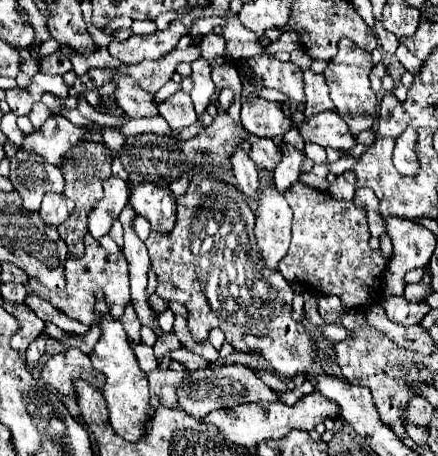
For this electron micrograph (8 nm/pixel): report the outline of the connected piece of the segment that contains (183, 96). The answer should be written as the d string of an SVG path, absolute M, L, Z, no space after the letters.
M179 91L179 93L171 95L169 99L165 99L163 103L159 103L159 113L173 129L183 129L197 121L193 101L191 101L189 93L183 93L183 91Z

